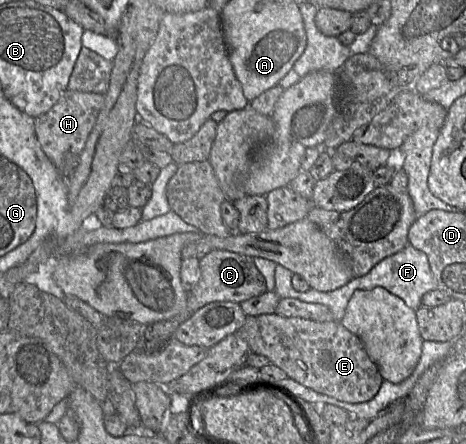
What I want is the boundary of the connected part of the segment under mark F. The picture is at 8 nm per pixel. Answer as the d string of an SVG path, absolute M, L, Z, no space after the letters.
M407 244L401 251L383 259L366 275L354 277L346 285L333 291L321 292L310 288L306 292L299 292L292 286L292 275L293 273L289 269L277 264L275 268L274 292L280 298L295 298L307 303L325 305L333 314L334 321L338 322L343 318L347 304L356 290L371 290L375 287L383 287L401 298L408 307L416 311L422 306L421 299L423 295L437 289L437 282L431 271L427 255L410 244Z

